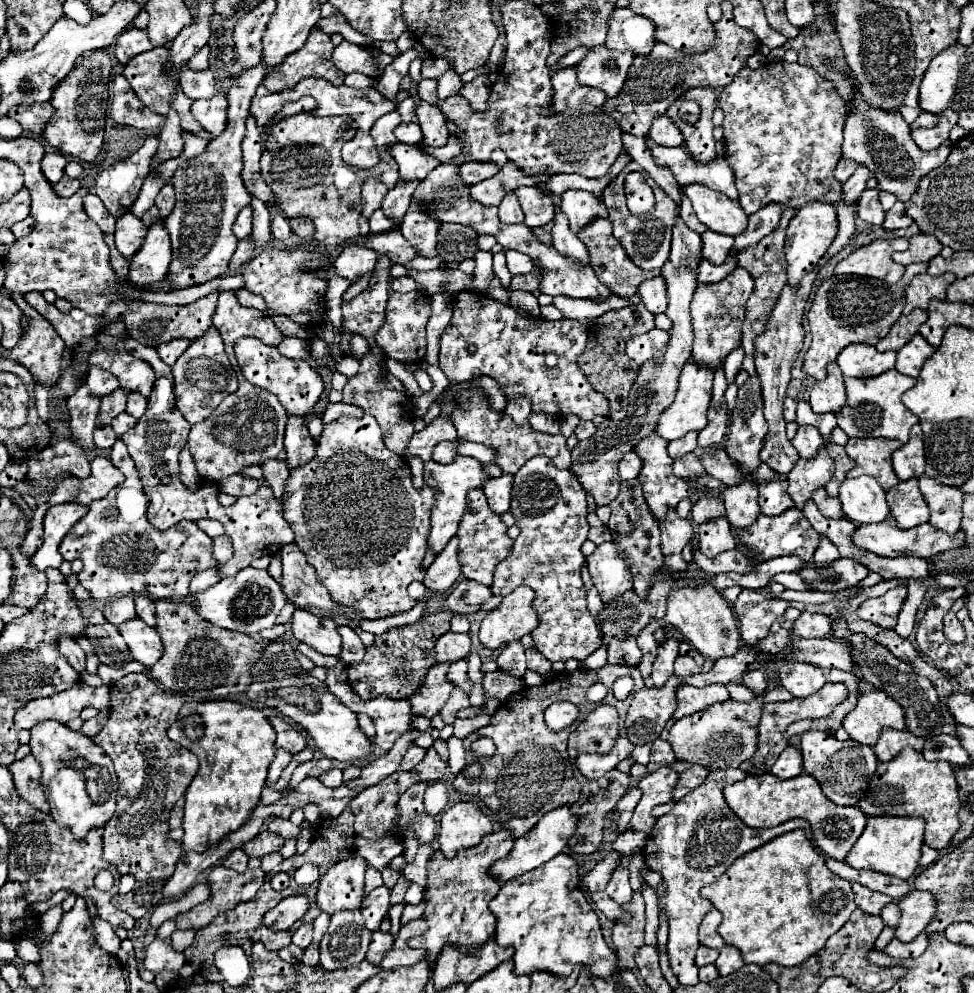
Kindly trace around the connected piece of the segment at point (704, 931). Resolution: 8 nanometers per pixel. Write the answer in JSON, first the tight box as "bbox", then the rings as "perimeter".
{"bbox":[699,908,725,950],"perimeter":[[[711,908],[711,910],[707,912],[707,916],[703,918],[701,926],[699,926],[699,942],[701,942],[703,946],[707,946],[707,948],[717,948],[717,950],[721,950],[721,948],[725,946],[725,942],[721,940],[719,932],[717,932],[717,926],[719,926],[719,924],[721,924],[721,912],[715,910],[715,908]]]}

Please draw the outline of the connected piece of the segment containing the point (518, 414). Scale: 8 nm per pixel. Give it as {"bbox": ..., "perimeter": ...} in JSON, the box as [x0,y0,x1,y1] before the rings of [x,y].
{"bbox":[505,396,531,424],"perimeter":[[[519,396],[519,398],[515,398],[515,400],[509,400],[509,404],[507,404],[505,410],[513,416],[513,420],[515,420],[517,424],[521,424],[521,422],[525,422],[527,416],[531,414],[531,400],[529,400],[527,396]]]}

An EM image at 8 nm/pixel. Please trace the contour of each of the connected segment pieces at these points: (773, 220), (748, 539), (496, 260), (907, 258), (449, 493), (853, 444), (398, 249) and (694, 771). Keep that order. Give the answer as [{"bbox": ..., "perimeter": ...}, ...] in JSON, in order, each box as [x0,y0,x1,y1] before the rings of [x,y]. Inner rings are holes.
[{"bbox":[735,204,783,250],"perimeter":[[[771,204],[771,208],[761,208],[759,212],[749,216],[749,224],[747,230],[741,232],[739,236],[735,236],[735,248],[743,250],[749,244],[757,244],[763,236],[771,234],[781,218],[783,208],[775,208],[775,204]]]},{"bbox":[739,508,819,562],"perimeter":[[[789,508],[787,512],[779,514],[779,516],[765,516],[759,514],[759,518],[755,520],[755,524],[751,524],[749,528],[743,528],[739,532],[739,542],[751,550],[755,554],[755,562],[765,562],[769,558],[777,558],[777,556],[799,556],[803,562],[811,562],[813,554],[817,550],[819,544],[819,534],[813,530],[813,526],[809,524],[809,520],[803,516],[803,512],[799,508]]]},{"bbox":[493,252,511,288],"perimeter":[[[499,252],[499,254],[493,256],[493,272],[495,272],[495,276],[501,280],[501,286],[507,288],[509,282],[511,282],[511,272],[507,270],[504,252]]]},{"bbox":[893,234,941,266],"perimeter":[[[917,234],[909,238],[909,248],[905,252],[895,252],[893,260],[907,266],[913,262],[929,262],[941,252],[941,242],[931,234]]]},{"bbox":[425,456,489,556],"perimeter":[[[455,456],[455,460],[449,464],[439,464],[435,460],[425,462],[425,484],[431,490],[435,490],[435,504],[431,510],[431,530],[429,530],[429,538],[427,538],[427,544],[435,556],[441,554],[441,550],[447,546],[447,542],[455,536],[459,520],[467,508],[467,502],[465,502],[467,492],[471,488],[485,486],[487,480],[489,478],[485,476],[481,462],[471,456]]]},{"bbox":[845,438,903,492],"perimeter":[[[887,438],[849,440],[845,450],[847,450],[847,456],[855,460],[855,468],[847,472],[847,478],[869,474],[877,478],[877,482],[885,492],[891,490],[893,486],[899,484],[899,478],[895,476],[891,466],[891,454],[901,446],[903,444],[899,440],[887,440]]]},{"bbox":[365,230,417,264],"perimeter":[[[391,230],[383,234],[369,234],[369,238],[365,240],[365,246],[387,256],[395,264],[405,264],[407,260],[417,256],[415,248],[403,238],[399,230]]]},{"bbox":[673,766,707,802],"perimeter":[[[691,766],[685,774],[681,772],[681,776],[679,776],[679,782],[677,782],[677,786],[675,786],[675,792],[673,792],[673,800],[677,802],[677,800],[681,800],[687,792],[691,792],[693,788],[697,788],[699,784],[703,784],[703,780],[707,778],[707,768],[703,768],[703,766]]]}]

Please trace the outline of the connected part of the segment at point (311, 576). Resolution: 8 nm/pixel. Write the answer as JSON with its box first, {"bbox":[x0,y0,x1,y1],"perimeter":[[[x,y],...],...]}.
{"bbox":[281,544,359,620],"perimeter":[[[287,544],[281,550],[281,558],[283,558],[283,588],[291,602],[295,602],[297,606],[315,606],[321,610],[331,610],[339,616],[359,620],[351,608],[331,604],[329,592],[323,590],[323,584],[319,584],[315,570],[307,564],[307,558],[303,556],[297,544]]]}

